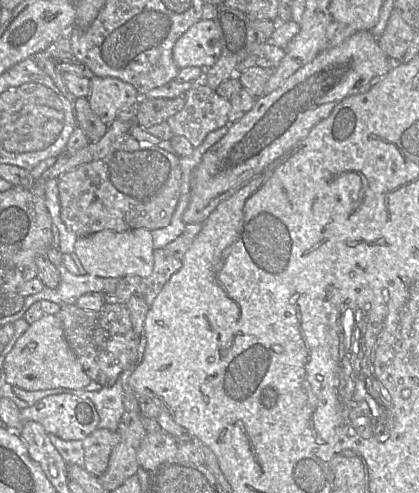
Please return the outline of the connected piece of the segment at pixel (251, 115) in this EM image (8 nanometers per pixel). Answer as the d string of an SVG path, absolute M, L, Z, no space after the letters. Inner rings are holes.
M360 31L343 43L319 53L310 63L298 69L279 88L261 96L251 110L236 122L228 125L228 132L203 155L193 170L190 200L182 219L185 224L204 220L204 208L220 194L260 175L267 166L282 157L289 149L305 138L321 120L327 118L332 109L344 98L366 92L379 78L385 76L394 62L382 51L378 39L371 31Z

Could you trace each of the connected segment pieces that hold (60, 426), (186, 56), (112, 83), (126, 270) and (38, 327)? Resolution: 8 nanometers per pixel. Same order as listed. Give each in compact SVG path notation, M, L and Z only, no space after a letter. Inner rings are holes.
M61 393L44 397L35 405L20 410L22 422L35 421L40 423L48 434L62 440L82 441L98 427L99 415L96 407L89 399Z
M200 19L175 42L173 60L181 68L212 67L222 55L220 29L215 20Z
M94 76L90 83L90 106L107 125L111 124L121 111L141 99L133 85L118 78Z
M146 228L116 232L102 230L88 236L78 237L74 253L90 275L123 278L129 275L148 277L154 267L154 247L151 231Z
M44 314L18 338L5 358L4 373L8 384L26 391L54 388L82 390L91 382L70 349L57 314Z

